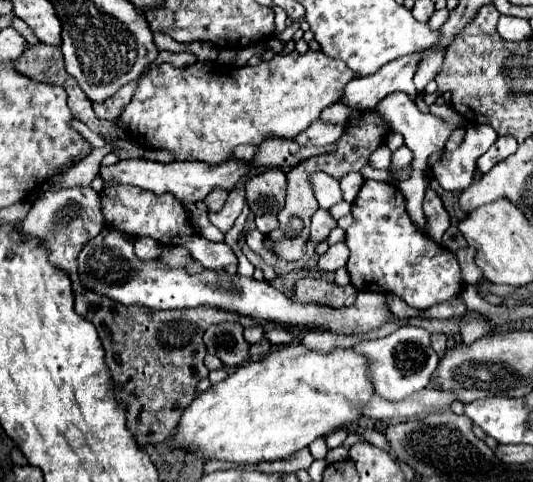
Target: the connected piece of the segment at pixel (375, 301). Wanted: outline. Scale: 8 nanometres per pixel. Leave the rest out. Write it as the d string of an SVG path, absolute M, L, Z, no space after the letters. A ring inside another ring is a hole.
M103 227L101 233L83 247L79 255L79 277L83 285L95 293L107 295L123 305L139 303L155 309L171 309L171 307L197 307L211 305L221 307L225 311L235 311L241 315L251 315L257 319L271 319L277 323L291 325L311 325L311 327L331 327L333 331L343 331L347 335L367 333L375 327L385 325L391 317L391 311L385 307L383 293L359 291L357 301L351 307L331 309L317 303L293 303L285 293L271 287L267 281L255 281L241 275L217 273L205 269L205 273L189 275L185 269L167 269L157 259L155 261L139 261L133 251L133 237L117 231L113 227Z

